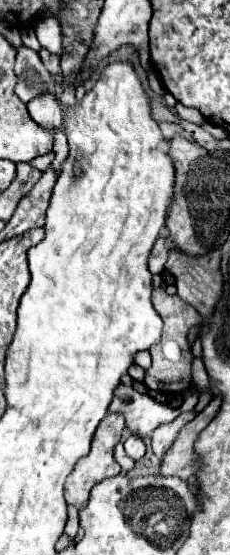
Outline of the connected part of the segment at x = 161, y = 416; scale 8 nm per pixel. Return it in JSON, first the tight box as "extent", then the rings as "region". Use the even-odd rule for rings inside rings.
{"extent":[109,383,199,437],"region":[[[121,383],[115,389],[115,397],[111,401],[109,411],[111,413],[117,413],[117,409],[119,409],[119,413],[125,417],[127,427],[135,435],[151,437],[153,435],[153,429],[157,425],[167,423],[167,421],[173,421],[175,417],[190,407],[194,409],[198,403],[199,392],[190,389],[184,393],[187,393],[184,394],[184,400],[190,400],[190,402],[184,402],[178,409],[171,409],[171,407],[155,401],[151,395],[139,393],[133,387],[127,387],[127,385]]]}

